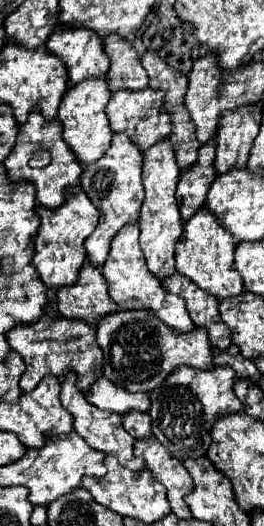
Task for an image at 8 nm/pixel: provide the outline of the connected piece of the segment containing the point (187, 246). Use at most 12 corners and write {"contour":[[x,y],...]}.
{"contour":[[202,207],[176,243],[176,271],[218,301],[244,291],[236,243]]}

